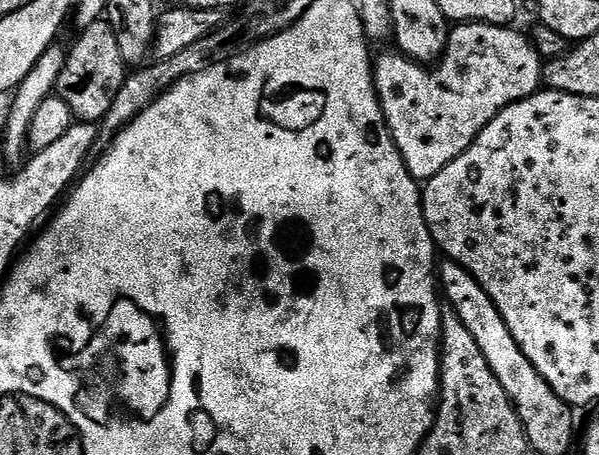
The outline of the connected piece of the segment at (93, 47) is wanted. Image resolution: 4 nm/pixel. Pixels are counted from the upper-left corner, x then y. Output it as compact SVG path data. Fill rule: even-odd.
M108 19L95 21L80 35L73 49L68 49L63 74L59 74L56 95L61 96L67 106L71 106L78 121L97 124L104 121L107 110L111 110L111 102L115 102L115 94L119 94L119 86L123 86L125 81L127 65L123 62L123 54L119 54L119 42Z

